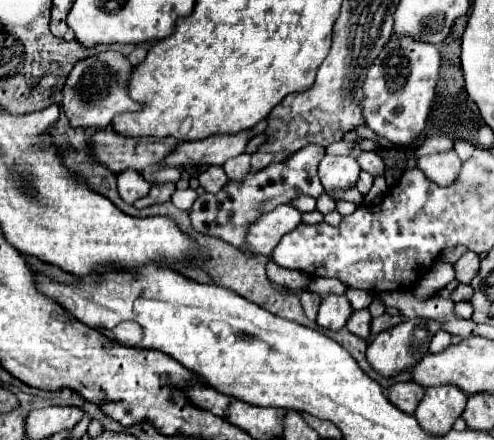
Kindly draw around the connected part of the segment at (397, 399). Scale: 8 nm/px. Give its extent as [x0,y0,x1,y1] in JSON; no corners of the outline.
[387,382,423,414]

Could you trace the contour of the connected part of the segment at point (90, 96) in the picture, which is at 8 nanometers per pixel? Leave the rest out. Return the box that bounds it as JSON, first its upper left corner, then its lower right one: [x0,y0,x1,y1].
[63,52,141,128]

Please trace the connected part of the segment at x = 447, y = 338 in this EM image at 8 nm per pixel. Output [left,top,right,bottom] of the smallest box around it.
[429,330,451,353]

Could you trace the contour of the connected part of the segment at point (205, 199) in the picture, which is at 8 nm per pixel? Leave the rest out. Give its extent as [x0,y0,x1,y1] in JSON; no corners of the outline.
[189,144,325,248]

